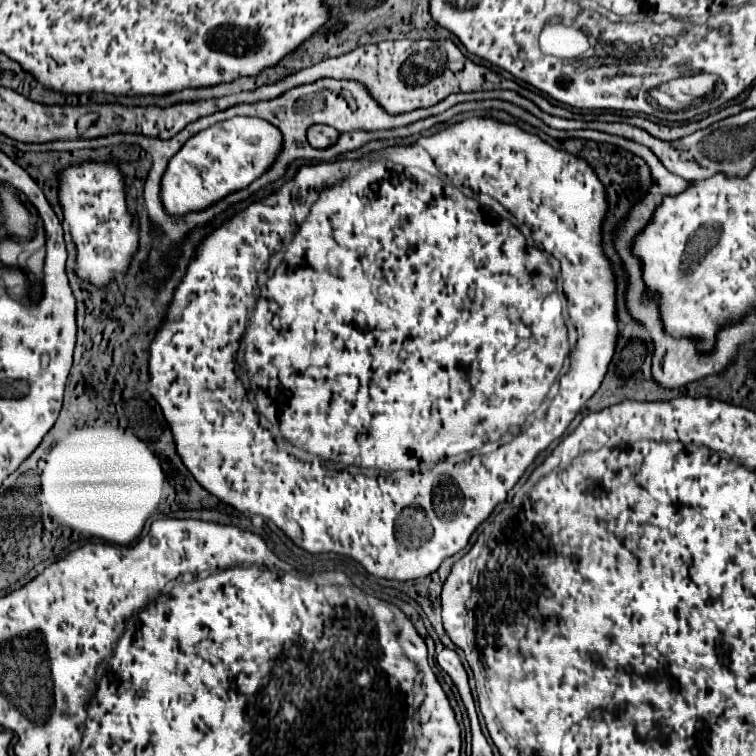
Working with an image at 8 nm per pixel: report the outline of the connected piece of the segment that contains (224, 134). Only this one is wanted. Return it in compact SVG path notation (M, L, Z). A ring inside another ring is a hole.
M230 118L194 134L166 166L160 202L170 216L202 212L232 192L248 188L280 156L280 130L262 118Z

